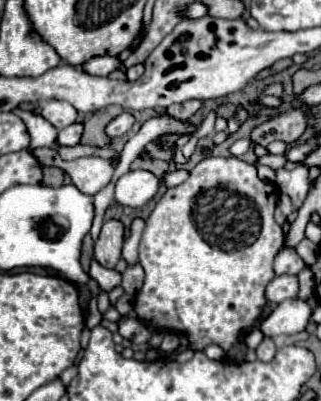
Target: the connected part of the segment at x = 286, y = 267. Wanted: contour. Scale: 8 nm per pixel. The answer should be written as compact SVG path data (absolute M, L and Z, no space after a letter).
M283 247L279 251L279 255L275 257L275 273L277 275L285 275L285 273L297 275L301 269L305 269L305 263L301 261L301 257L291 247Z

